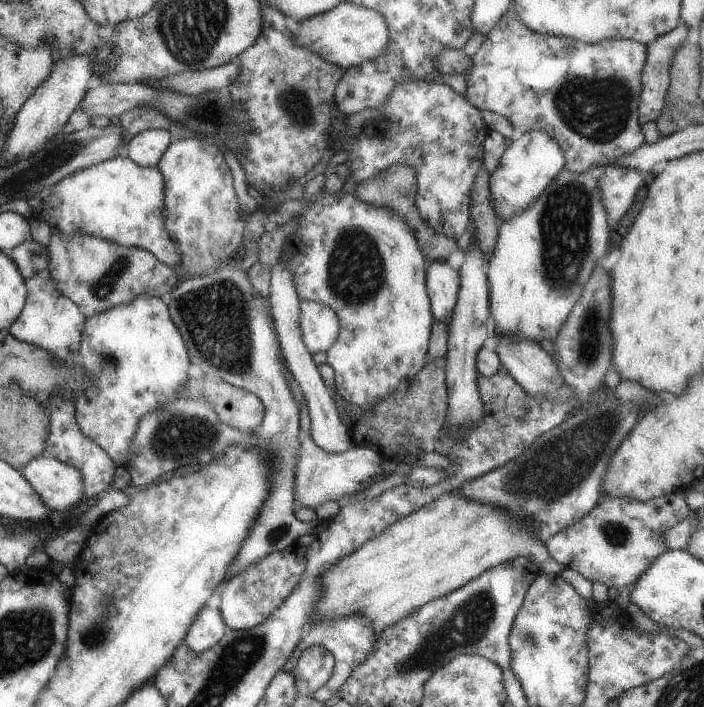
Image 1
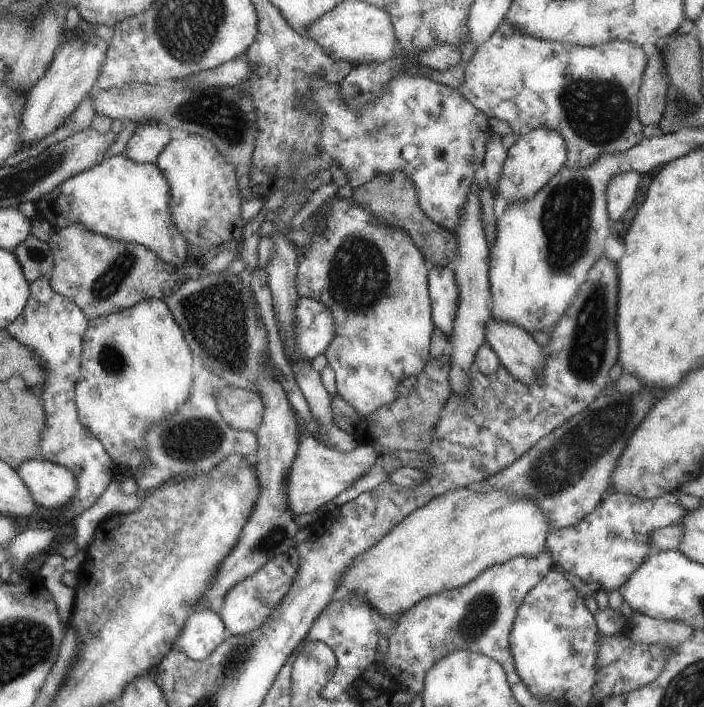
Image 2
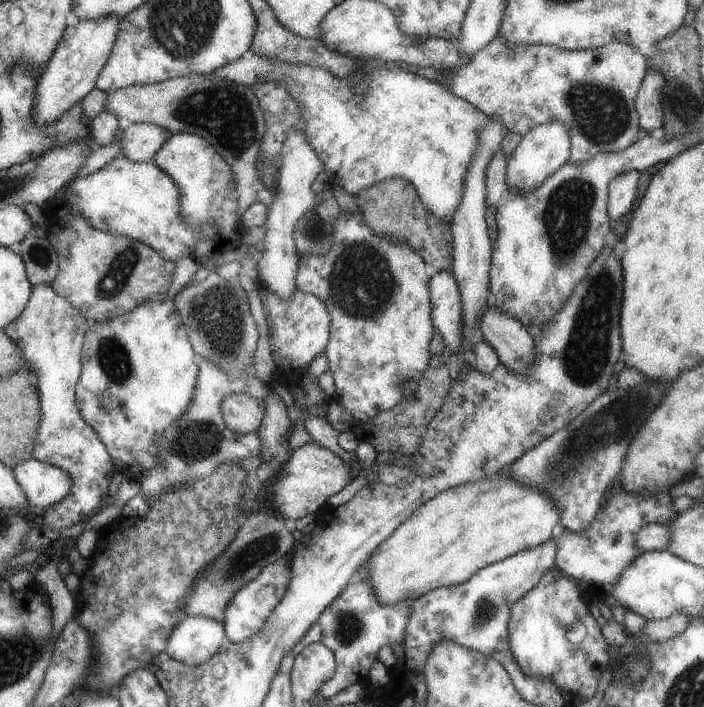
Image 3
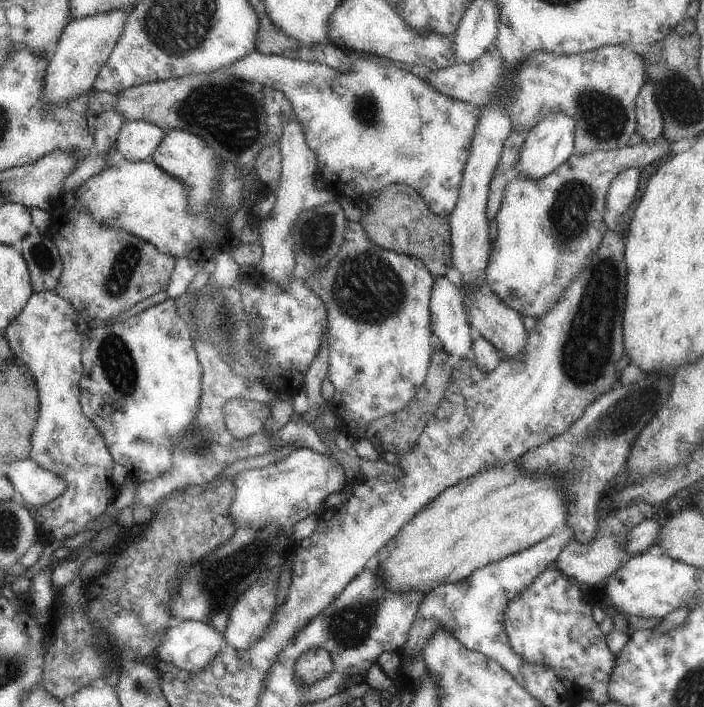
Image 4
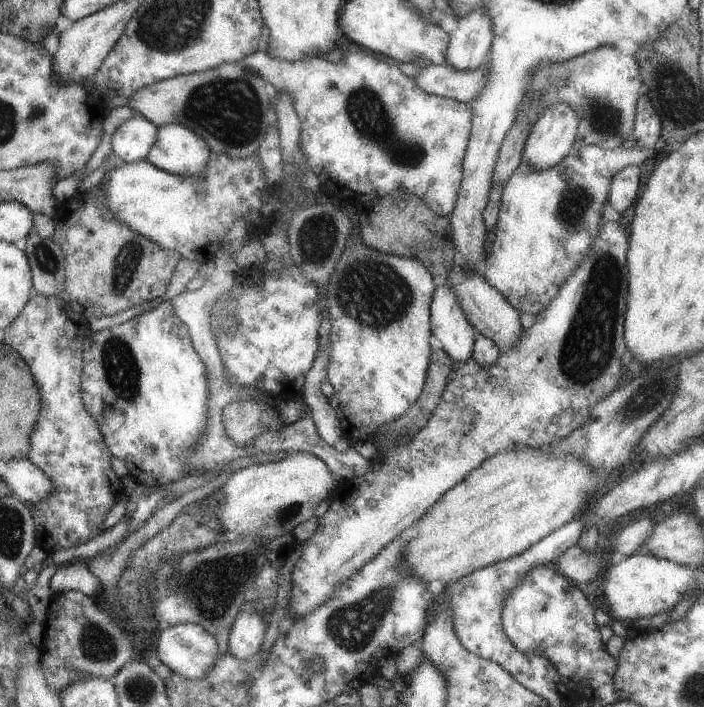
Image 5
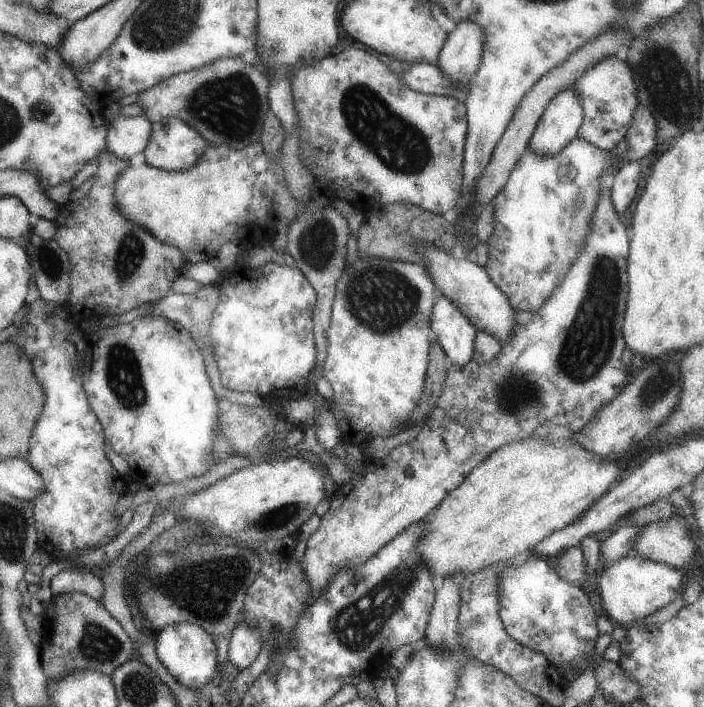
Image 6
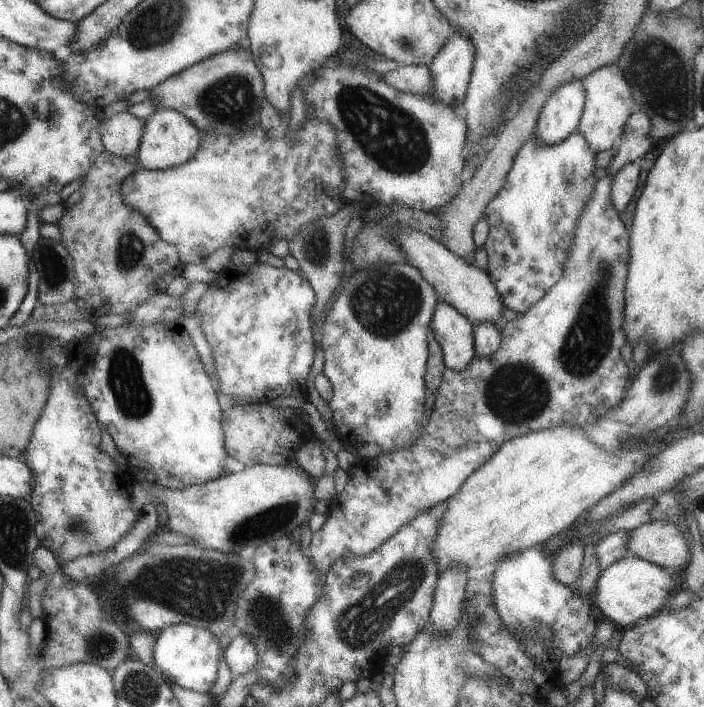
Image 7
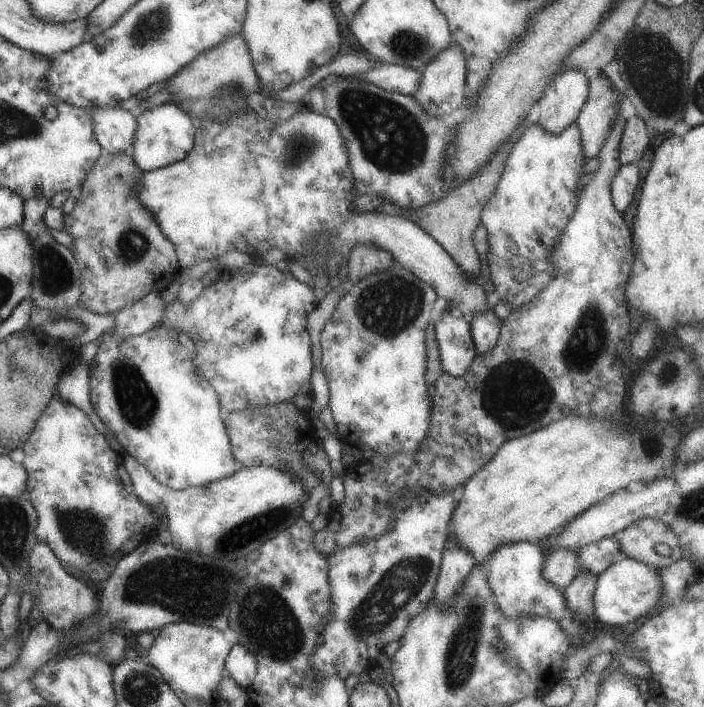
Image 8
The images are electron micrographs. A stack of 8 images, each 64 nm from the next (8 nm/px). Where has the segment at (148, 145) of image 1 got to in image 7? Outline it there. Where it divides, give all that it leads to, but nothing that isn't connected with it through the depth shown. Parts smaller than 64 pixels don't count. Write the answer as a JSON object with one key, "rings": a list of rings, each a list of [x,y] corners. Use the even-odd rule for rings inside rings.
{"rings":[[[99,110],[100,136],[104,149],[119,157],[134,157],[144,136],[144,119],[132,116],[130,112],[120,112],[114,116],[106,116]]]}

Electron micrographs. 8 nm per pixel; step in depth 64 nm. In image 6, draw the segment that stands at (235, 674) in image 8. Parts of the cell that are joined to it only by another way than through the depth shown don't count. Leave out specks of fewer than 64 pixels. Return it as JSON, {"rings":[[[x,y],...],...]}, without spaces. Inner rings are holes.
{"rings":[[[242,619],[241,622],[236,624],[236,628],[231,633],[227,662],[230,662],[232,666],[236,666],[239,671],[244,670],[260,654],[262,644],[260,630],[248,626]]]}

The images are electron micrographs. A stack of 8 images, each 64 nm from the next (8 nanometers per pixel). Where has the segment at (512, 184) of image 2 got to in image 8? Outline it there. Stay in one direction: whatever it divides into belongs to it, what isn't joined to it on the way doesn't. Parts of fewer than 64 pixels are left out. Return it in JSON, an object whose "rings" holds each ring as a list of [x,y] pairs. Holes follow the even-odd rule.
{"rings":[[[581,70],[555,74],[548,83],[542,98],[531,109],[534,121],[552,134],[576,124],[588,98],[588,78]]]}

